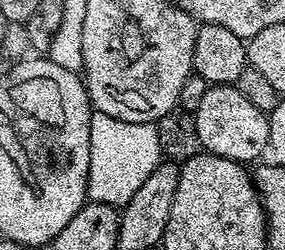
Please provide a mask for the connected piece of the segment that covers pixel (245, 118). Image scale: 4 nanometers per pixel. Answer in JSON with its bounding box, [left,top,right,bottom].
[193,84,269,163]

